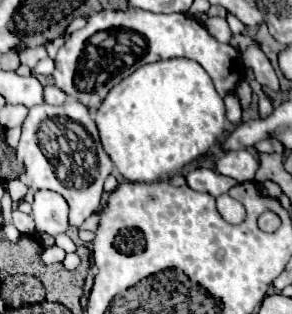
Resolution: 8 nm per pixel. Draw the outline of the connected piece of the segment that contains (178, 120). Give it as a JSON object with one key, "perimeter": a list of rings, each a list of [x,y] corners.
{"perimeter":[[[189,58],[157,60],[137,68],[109,90],[95,114],[101,144],[129,182],[157,182],[197,162],[225,132],[225,106],[209,74]]]}

